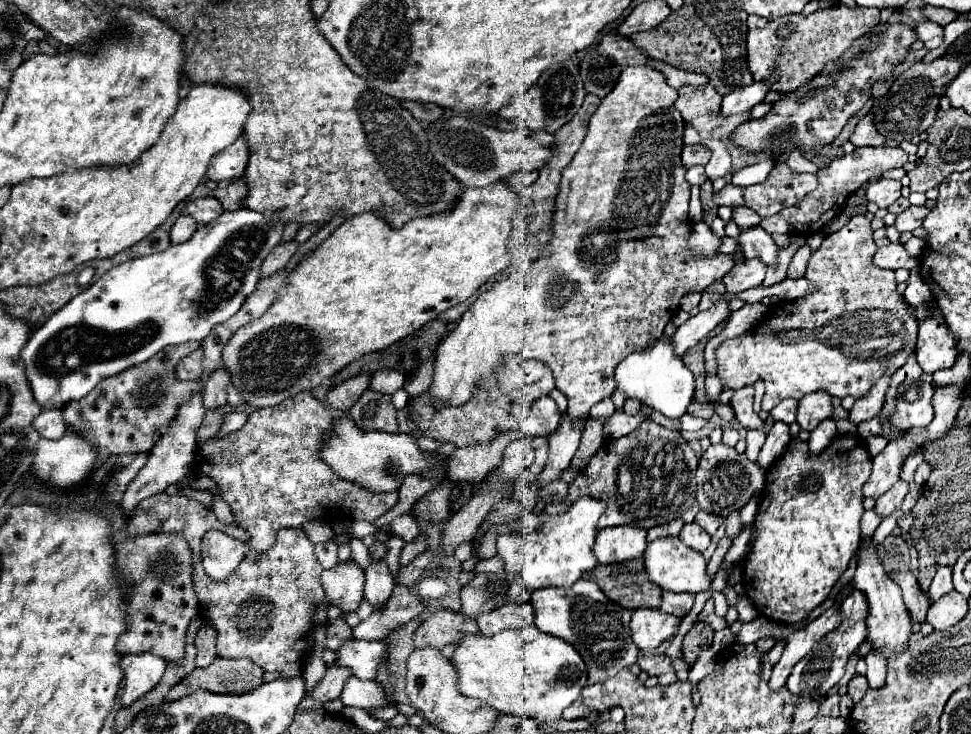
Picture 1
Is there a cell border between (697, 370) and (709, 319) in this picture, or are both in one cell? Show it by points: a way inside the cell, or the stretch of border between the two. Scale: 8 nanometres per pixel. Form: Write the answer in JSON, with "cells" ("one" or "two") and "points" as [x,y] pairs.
{"cells":"two","points":[[682,359],[696,344],[701,342],[701,339],[708,336],[721,323],[725,323]]}

